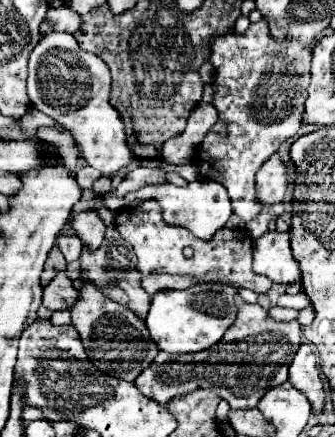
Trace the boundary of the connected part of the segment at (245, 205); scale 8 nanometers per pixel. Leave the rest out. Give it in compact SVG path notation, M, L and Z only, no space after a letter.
M265 19L251 23L245 33L225 33L211 41L209 61L215 69L215 81L211 83L213 87L211 105L217 109L219 119L207 131L203 143L197 145L193 163L203 179L213 179L227 189L229 199L233 199L233 213L239 215L245 223L257 217L261 211L261 205L253 201L255 173L267 161L267 157L271 157L285 139L297 135L301 127L301 115L305 111L307 87L311 79L311 53L313 45L305 45L297 39L283 39L283 41L273 39Z

